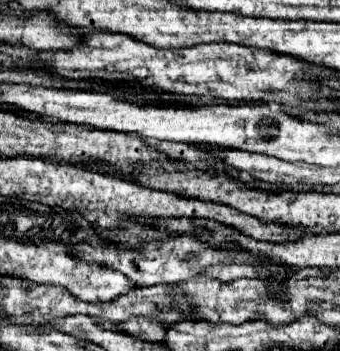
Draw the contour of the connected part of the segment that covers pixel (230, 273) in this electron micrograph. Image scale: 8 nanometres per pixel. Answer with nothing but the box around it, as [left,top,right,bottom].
[205,265,255,281]

